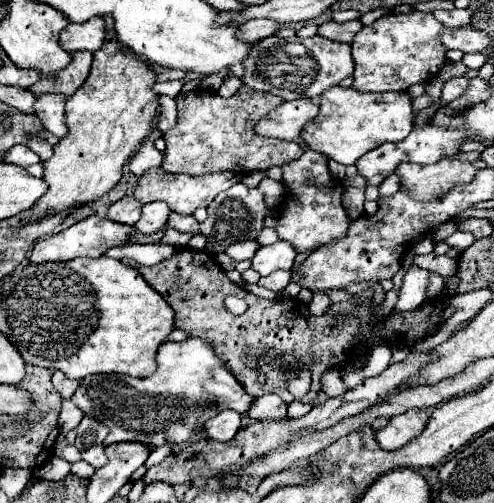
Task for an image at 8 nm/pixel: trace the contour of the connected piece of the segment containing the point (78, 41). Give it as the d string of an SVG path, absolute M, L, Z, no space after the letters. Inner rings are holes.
M98 16L82 24L68 24L60 32L60 46L70 54L80 50L96 52L104 46L104 40L106 40L106 26L104 20Z

